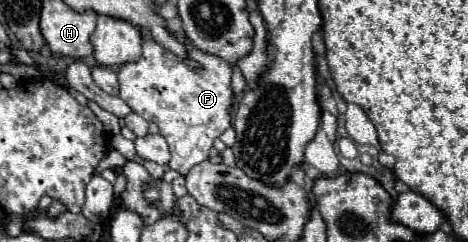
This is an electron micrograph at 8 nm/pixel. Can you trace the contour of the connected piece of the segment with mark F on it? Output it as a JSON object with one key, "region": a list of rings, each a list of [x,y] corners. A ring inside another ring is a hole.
{"region":[[[146,39],[142,43],[142,57],[118,69],[120,99],[124,99],[134,113],[142,115],[146,121],[154,121],[160,127],[160,135],[168,141],[172,153],[168,165],[182,175],[208,159],[214,139],[218,139],[230,127],[228,109],[234,103],[230,87],[232,65],[216,55],[196,49],[194,45],[190,47],[190,43],[188,53],[200,63],[198,71],[190,69],[186,61],[162,49],[156,41]]]}

